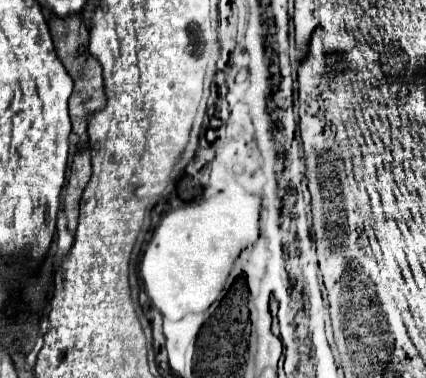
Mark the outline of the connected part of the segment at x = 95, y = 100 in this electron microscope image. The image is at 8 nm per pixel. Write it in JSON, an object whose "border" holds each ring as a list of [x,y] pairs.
{"border":[[[51,16],[49,28],[51,28],[51,36],[53,36],[57,56],[63,62],[63,66],[67,68],[73,82],[75,82],[73,94],[69,98],[69,114],[71,114],[71,122],[73,122],[73,134],[79,136],[77,148],[83,150],[83,148],[87,148],[87,142],[89,142],[89,136],[87,136],[89,118],[91,118],[91,114],[101,110],[105,106],[105,100],[107,100],[105,90],[103,90],[101,64],[89,54],[89,30],[85,28],[81,16],[69,16],[69,18]]]}

